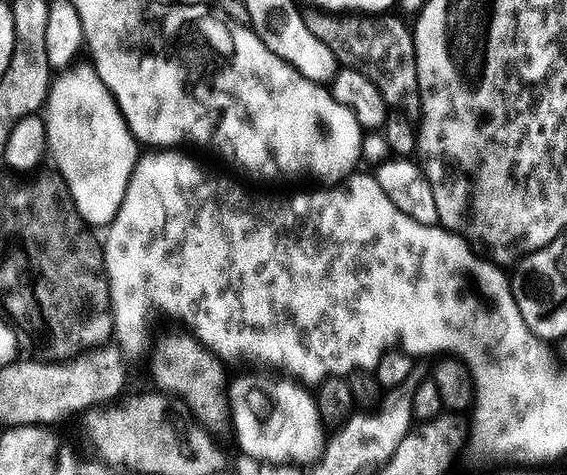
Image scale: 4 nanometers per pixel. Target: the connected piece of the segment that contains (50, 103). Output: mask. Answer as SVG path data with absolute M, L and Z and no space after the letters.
M72 67L61 70L60 75L51 80L48 98L42 108L46 133L48 134L47 154L52 155L55 170L58 171L68 187L72 203L85 222L92 229L104 229L114 221L126 193L126 185L138 158L138 140L132 134L130 124L116 103L110 89L98 77L95 67Z

